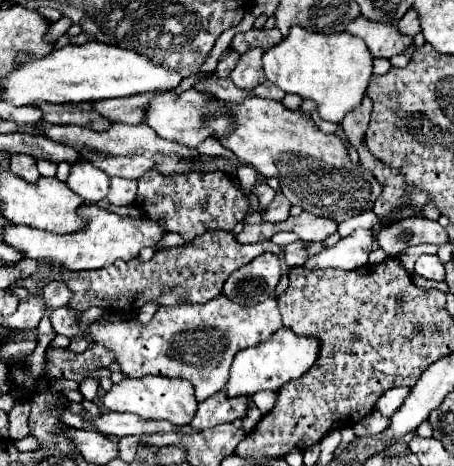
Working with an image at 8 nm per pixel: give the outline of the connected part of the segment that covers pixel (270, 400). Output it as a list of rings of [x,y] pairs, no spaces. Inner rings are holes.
[[[259,392],[259,394],[253,396],[253,402],[255,402],[257,408],[261,410],[261,414],[267,414],[267,412],[273,408],[275,398],[277,398],[275,392]]]

